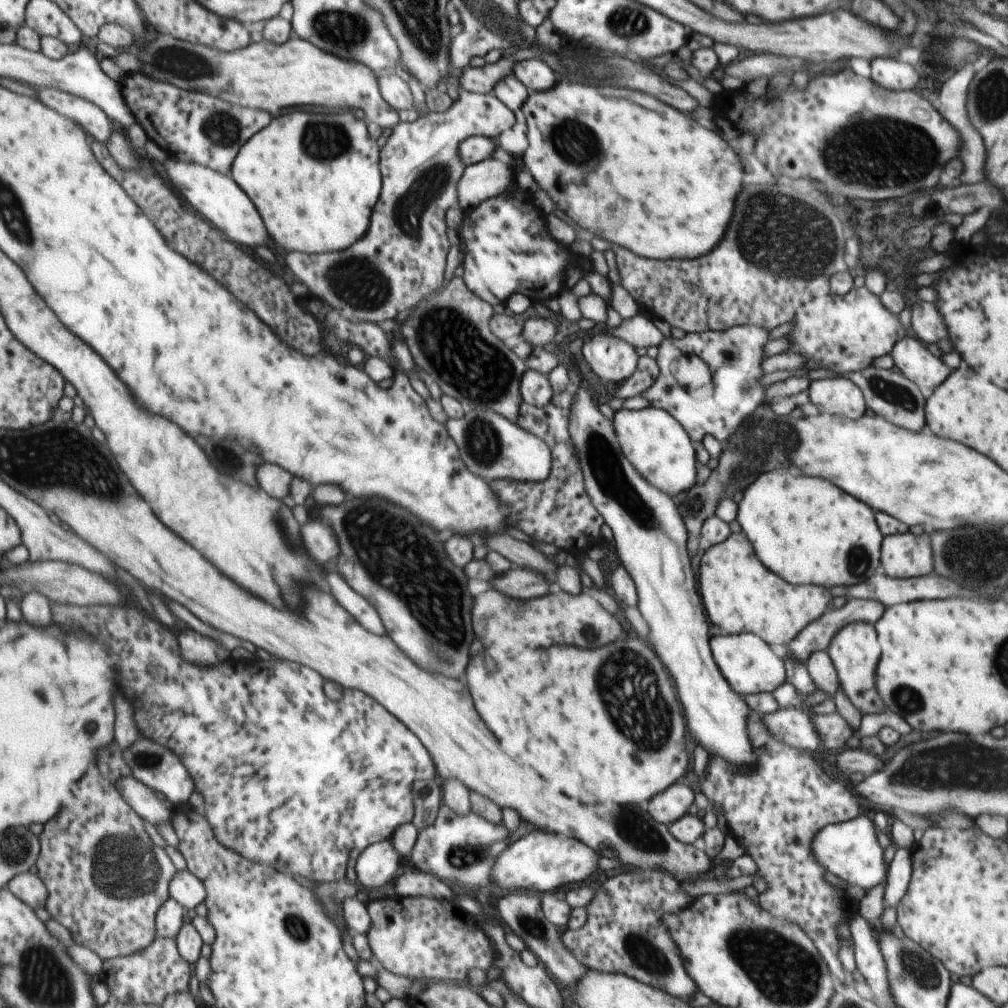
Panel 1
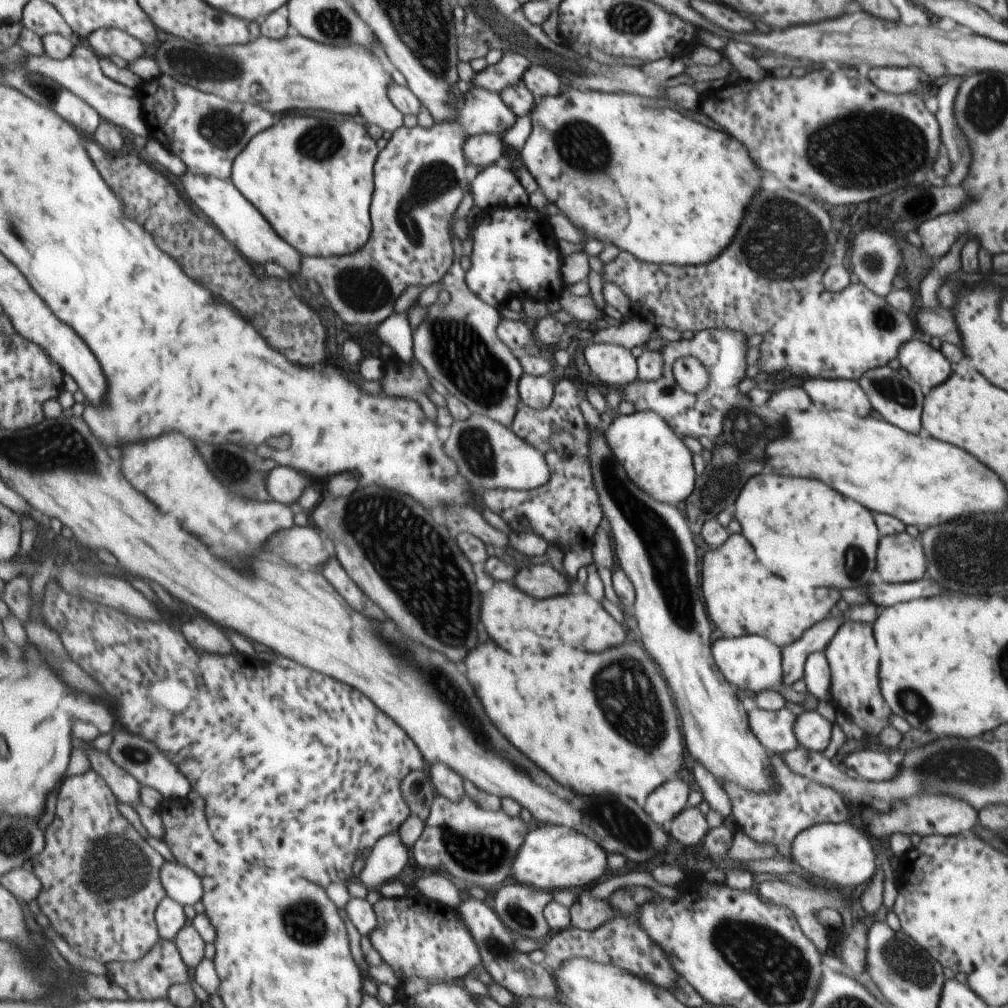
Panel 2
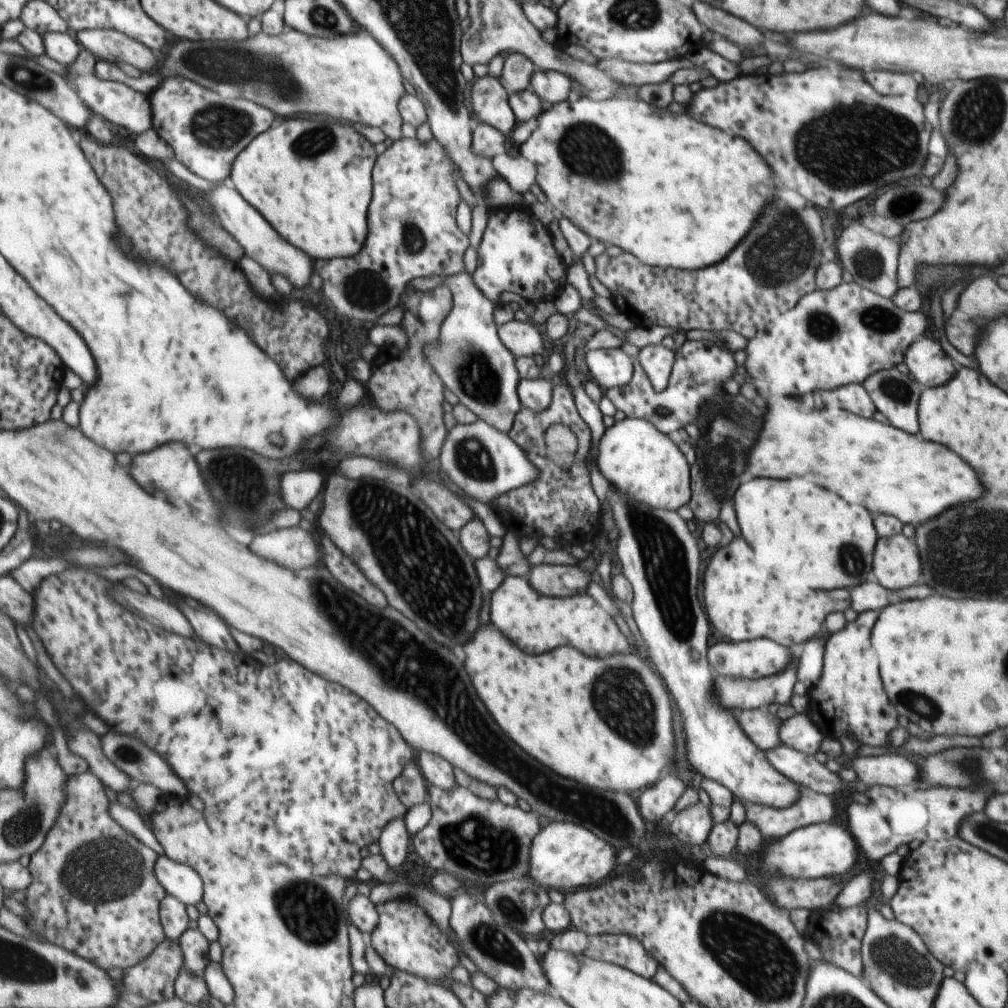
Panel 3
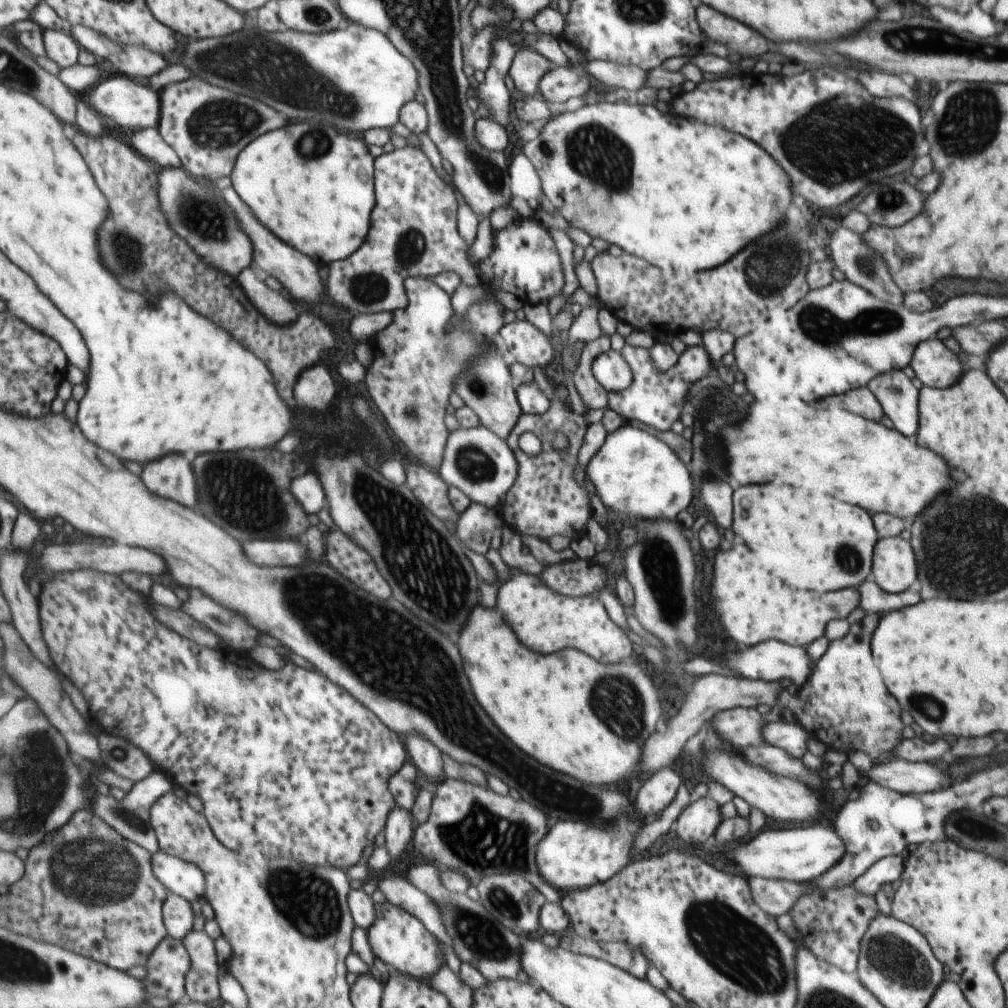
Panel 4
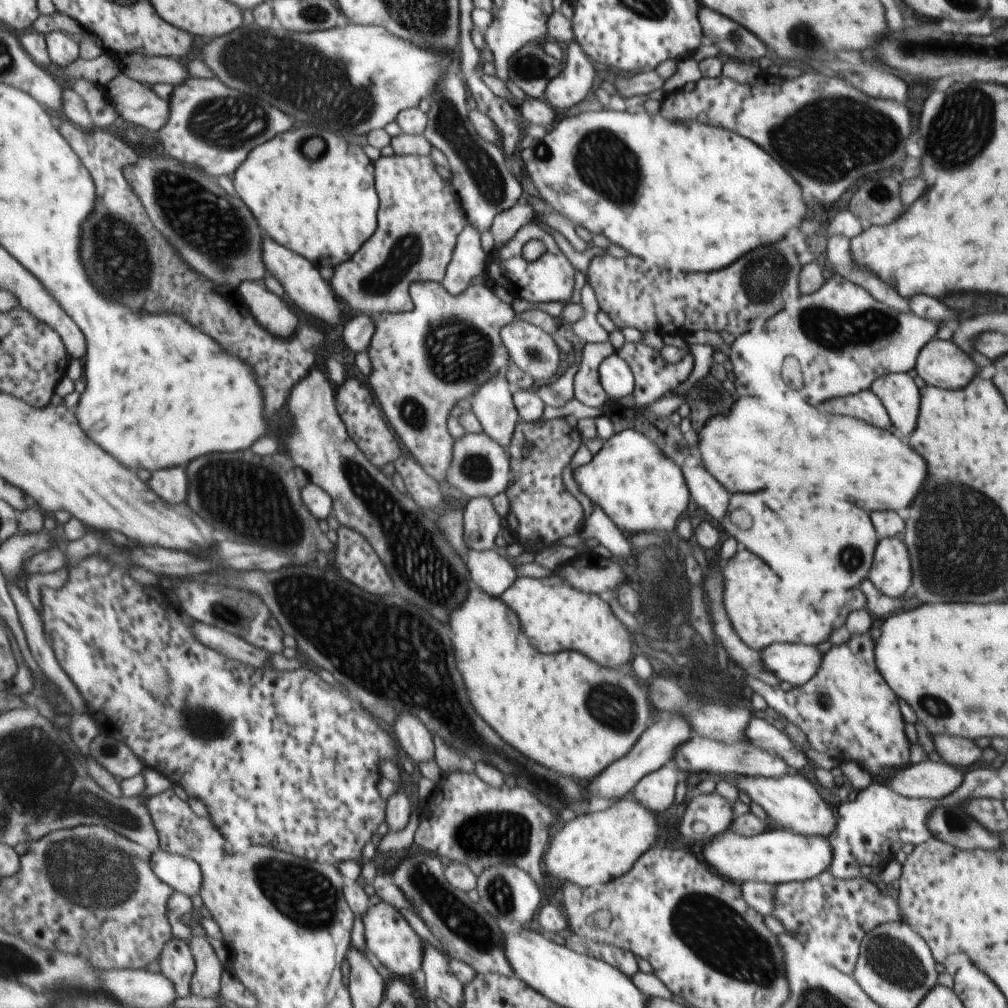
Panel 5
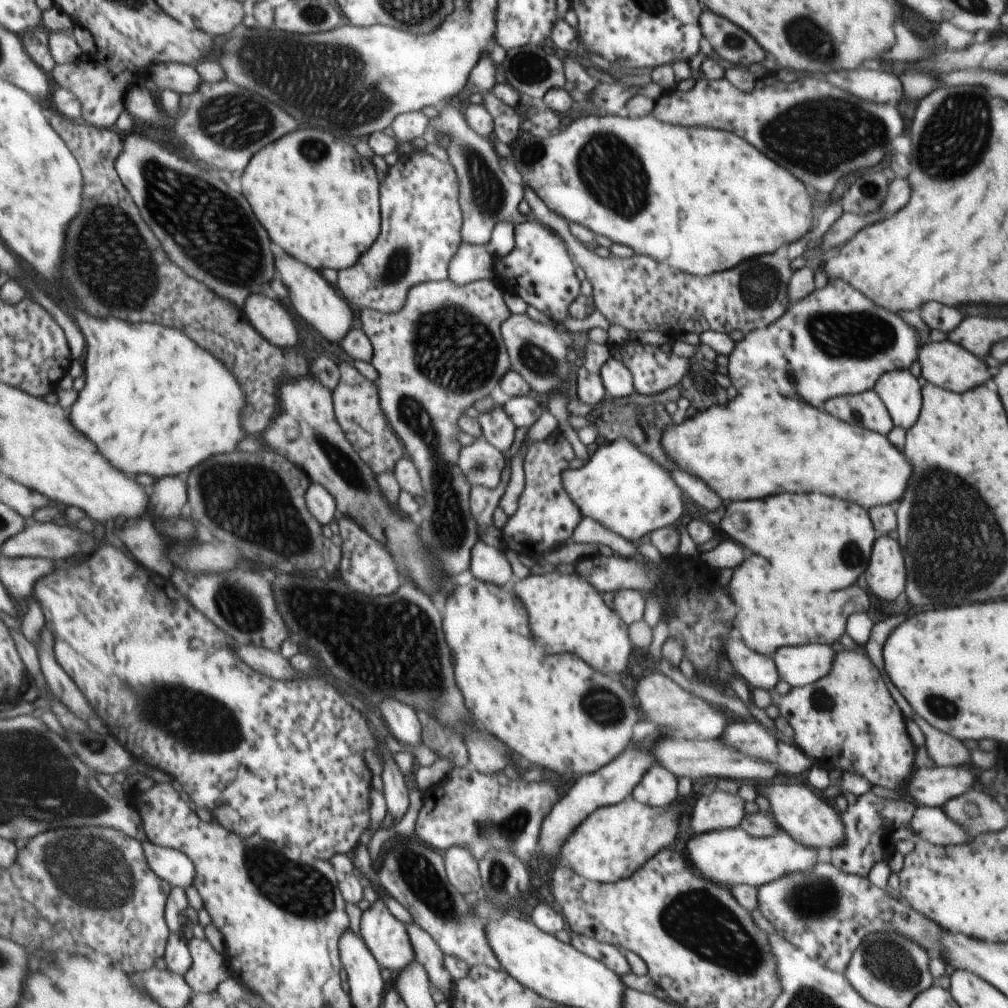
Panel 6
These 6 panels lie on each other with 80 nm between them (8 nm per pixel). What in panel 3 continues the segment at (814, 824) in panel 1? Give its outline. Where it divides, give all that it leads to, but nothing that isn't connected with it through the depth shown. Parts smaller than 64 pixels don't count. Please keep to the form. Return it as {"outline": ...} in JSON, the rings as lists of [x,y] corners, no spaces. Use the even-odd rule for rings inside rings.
{"outline":[[[795,784],[797,792],[799,792],[799,800],[787,808],[769,808],[763,804],[753,804],[749,800],[740,800],[744,808],[745,820],[753,822],[757,826],[757,830],[766,840],[781,840],[783,836],[787,836],[789,832],[793,832],[799,828],[807,827],[815,823],[830,822],[833,818],[833,801],[825,794],[813,792],[807,786]]]}

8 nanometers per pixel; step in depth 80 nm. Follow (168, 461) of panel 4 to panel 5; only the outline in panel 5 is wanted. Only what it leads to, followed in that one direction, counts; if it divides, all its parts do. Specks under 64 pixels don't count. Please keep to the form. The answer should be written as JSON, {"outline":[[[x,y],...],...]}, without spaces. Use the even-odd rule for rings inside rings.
{"outline":[[[171,468],[163,472],[155,472],[151,478],[151,488],[155,488],[157,496],[167,504],[181,504],[189,494],[189,478],[183,468]]]}

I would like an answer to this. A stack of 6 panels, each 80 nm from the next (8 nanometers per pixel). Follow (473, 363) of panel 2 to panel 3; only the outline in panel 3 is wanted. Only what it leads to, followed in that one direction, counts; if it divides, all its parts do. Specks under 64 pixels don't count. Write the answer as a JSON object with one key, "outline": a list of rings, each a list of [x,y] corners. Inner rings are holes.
{"outline":[[[467,272],[445,277],[443,286],[454,293],[454,308],[441,326],[441,342],[425,346],[427,362],[435,368],[446,388],[456,394],[460,403],[497,430],[510,432],[513,418],[521,407],[515,396],[519,374],[515,370],[513,356],[498,334],[499,326],[495,324],[493,314],[497,305],[481,292]]]}

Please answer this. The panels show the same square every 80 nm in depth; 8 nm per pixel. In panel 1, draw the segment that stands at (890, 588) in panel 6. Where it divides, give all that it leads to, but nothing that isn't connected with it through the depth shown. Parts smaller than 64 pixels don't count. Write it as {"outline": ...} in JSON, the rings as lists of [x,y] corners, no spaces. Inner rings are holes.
{"outline":[[[909,532],[887,535],[882,542],[882,573],[889,578],[910,579],[931,572],[933,550],[927,536],[913,536]]]}

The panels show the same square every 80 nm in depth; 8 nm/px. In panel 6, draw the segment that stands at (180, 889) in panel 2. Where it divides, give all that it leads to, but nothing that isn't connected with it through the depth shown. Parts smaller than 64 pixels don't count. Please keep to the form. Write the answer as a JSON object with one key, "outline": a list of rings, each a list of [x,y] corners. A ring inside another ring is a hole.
{"outline":[[[145,841],[144,848],[150,867],[172,887],[185,889],[194,884],[196,866],[184,852],[151,841]]]}

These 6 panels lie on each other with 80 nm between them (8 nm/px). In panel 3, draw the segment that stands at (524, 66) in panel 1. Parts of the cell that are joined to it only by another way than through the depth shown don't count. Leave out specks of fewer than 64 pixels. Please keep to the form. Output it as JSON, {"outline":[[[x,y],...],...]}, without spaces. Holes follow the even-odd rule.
{"outline":[[[534,69],[529,88],[543,102],[556,104],[570,99],[578,93],[569,76],[551,70]]]}

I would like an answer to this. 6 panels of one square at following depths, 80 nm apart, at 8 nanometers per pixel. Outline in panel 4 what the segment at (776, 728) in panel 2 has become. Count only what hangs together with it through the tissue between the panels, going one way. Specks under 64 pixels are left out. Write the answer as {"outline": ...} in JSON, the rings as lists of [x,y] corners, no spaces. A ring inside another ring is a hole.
{"outline":[[[731,708],[717,712],[711,720],[711,728],[719,728],[723,740],[731,740],[741,748],[763,744],[761,728],[767,722],[754,708]]]}

